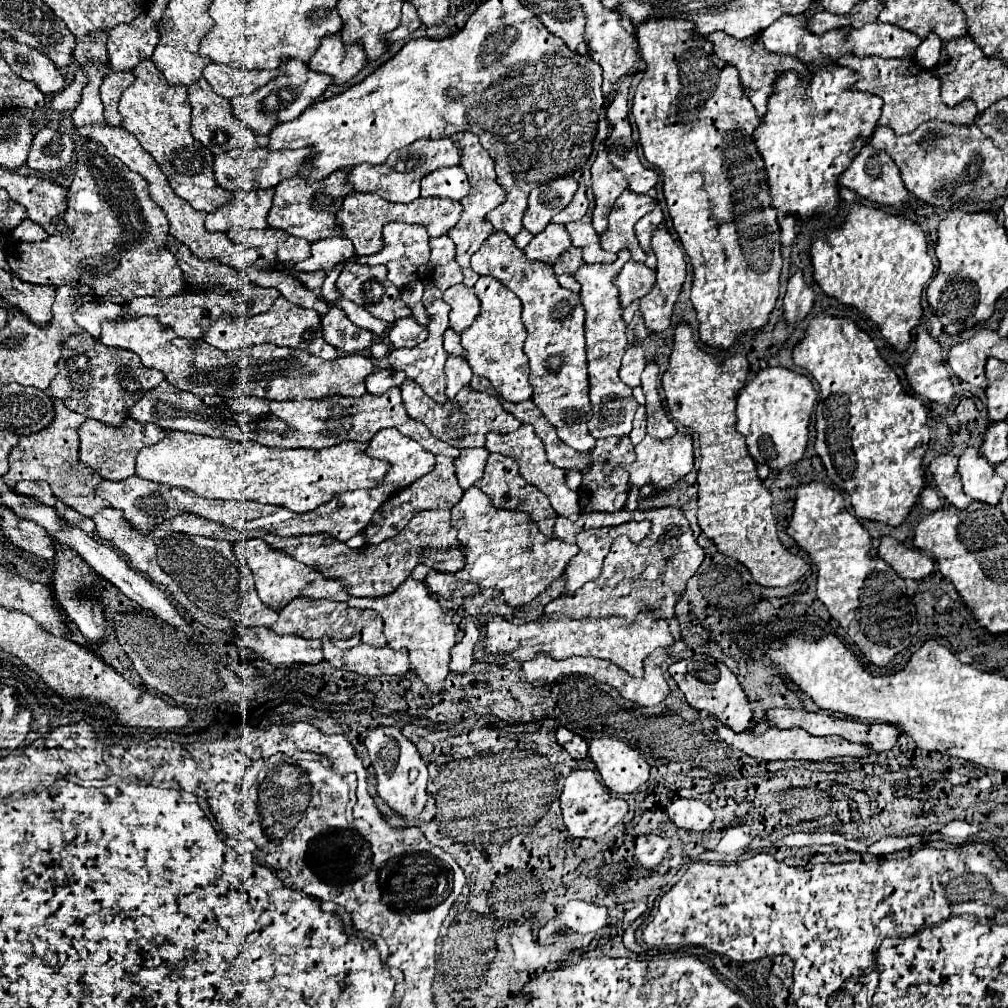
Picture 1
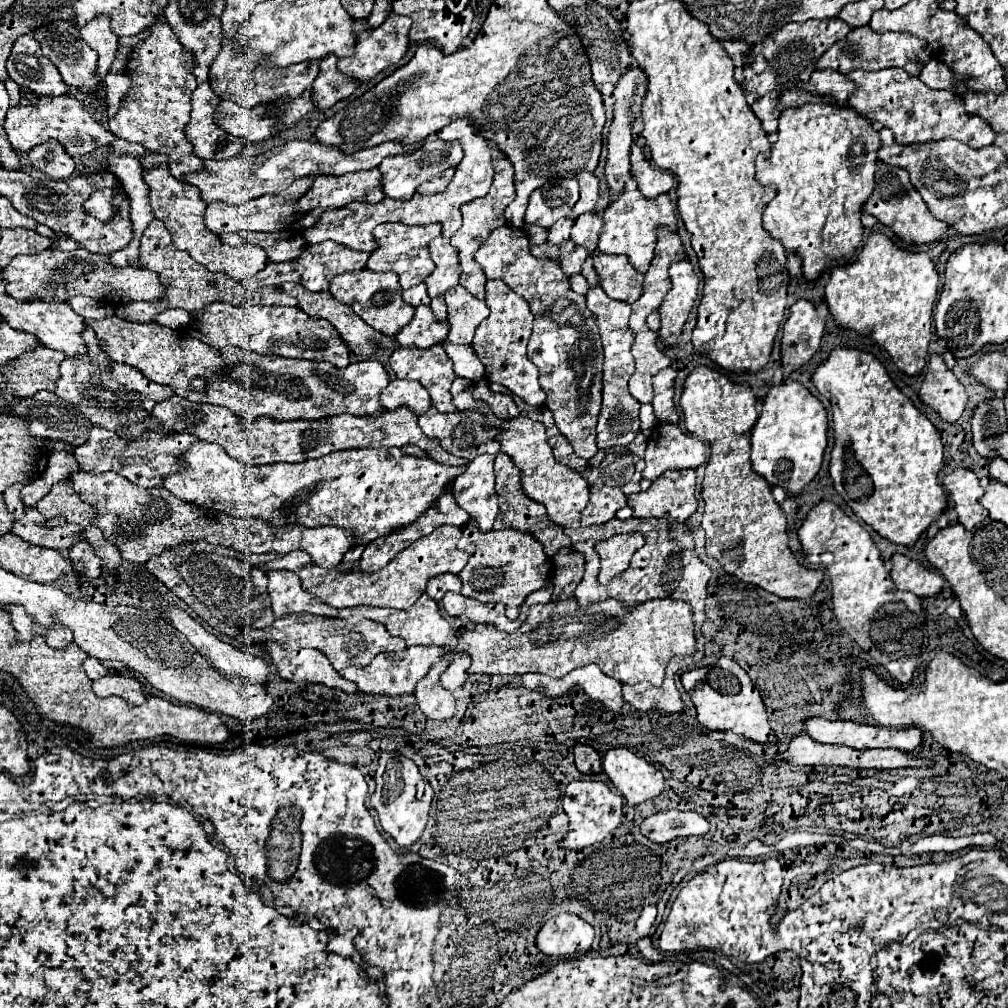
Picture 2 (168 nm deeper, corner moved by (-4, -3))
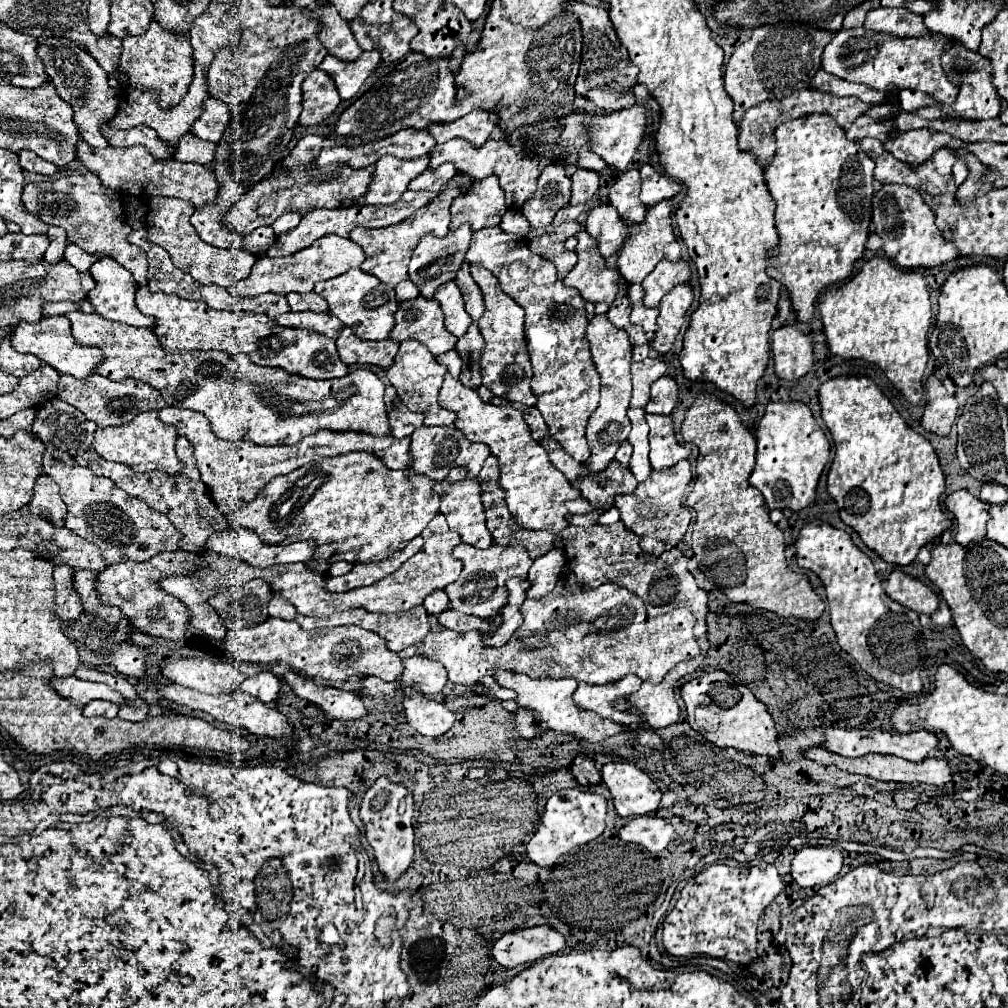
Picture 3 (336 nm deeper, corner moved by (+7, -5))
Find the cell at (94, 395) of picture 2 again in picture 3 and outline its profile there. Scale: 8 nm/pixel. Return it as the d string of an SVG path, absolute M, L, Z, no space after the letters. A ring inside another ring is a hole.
M96 371L90 373L84 379L72 377L72 375L60 375L58 381L58 391L56 397L74 405L80 409L90 421L94 421L98 427L108 427L108 425L124 425L130 423L138 413L152 411L152 409L162 409L166 407L164 397L150 385L136 381L136 379L124 379L124 381L110 381Z

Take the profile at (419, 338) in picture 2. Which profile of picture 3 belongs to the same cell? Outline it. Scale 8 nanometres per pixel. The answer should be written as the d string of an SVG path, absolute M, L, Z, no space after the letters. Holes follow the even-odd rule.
M416 297L398 305L394 315L396 325L390 331L390 339L402 343L406 339L420 341L430 349L434 357L456 347L456 337L446 331L444 317L436 299Z

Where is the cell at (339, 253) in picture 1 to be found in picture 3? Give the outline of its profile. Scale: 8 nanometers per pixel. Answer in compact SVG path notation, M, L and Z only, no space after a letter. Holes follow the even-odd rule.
M326 235L294 255L280 257L280 259L272 259L272 257L256 259L252 273L246 279L234 283L230 287L230 291L236 297L254 297L254 295L262 295L262 293L286 295L290 291L310 293L314 283L338 277L338 275L346 273L348 269L360 267L362 261L364 261L364 251L362 251L362 247L358 247L358 243L354 243L352 239L340 239L338 235Z

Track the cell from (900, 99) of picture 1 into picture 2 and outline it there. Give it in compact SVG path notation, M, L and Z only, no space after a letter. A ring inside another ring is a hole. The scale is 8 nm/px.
M903 69L883 71L853 71L851 77L857 83L857 93L849 97L849 103L867 119L877 121L893 131L899 145L919 145L941 139L959 139L973 145L973 127L989 127L981 117L971 117L963 109L963 101L951 91L937 91L927 87L919 77L907 75Z

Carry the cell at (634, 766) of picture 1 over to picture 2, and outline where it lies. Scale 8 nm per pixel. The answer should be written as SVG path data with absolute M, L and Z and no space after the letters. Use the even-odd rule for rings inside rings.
M625 747L611 749L603 755L603 771L621 791L627 805L655 799L665 789L661 771Z

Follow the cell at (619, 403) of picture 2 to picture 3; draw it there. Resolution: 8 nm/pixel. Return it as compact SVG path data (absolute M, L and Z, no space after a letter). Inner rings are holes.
M594 315L586 333L588 333L588 343L590 343L590 353L592 353L596 371L600 373L600 383L602 383L598 409L590 415L588 425L586 425L586 439L588 439L588 447L592 451L586 465L592 473L598 473L598 471L608 467L608 463L614 459L618 445L624 443L628 433L630 433L630 421L626 417L630 393L632 393L632 385L630 385L630 337L626 331L616 329L606 315Z

